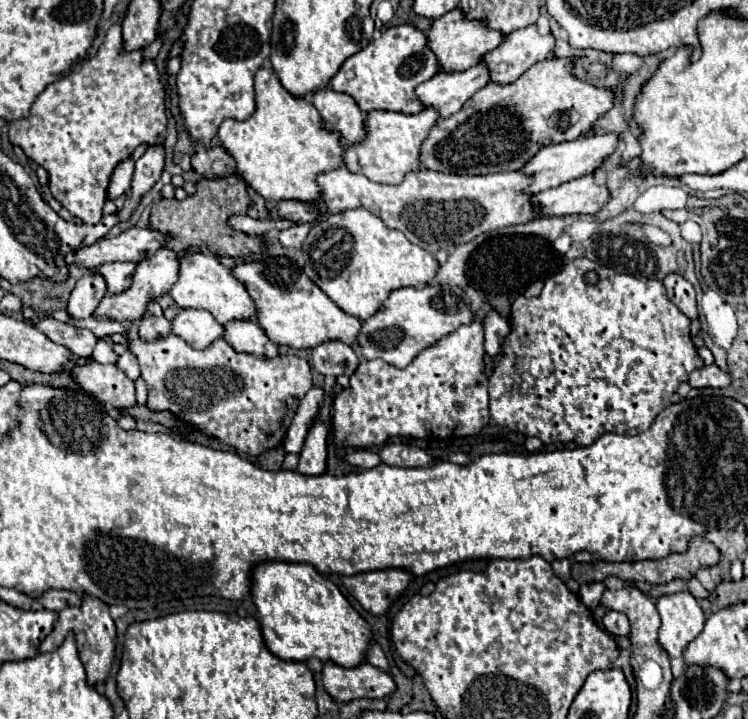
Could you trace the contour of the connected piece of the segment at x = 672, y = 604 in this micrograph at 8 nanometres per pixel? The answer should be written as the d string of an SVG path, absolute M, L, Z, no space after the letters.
M690 592L664 594L656 600L662 626L658 630L658 642L670 658L682 656L682 650L702 632L704 612L698 600Z

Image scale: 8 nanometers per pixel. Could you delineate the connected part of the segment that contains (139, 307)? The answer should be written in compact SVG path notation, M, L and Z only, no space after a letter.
M168 248L158 250L154 256L142 260L136 266L136 276L134 276L132 288L128 292L122 292L122 294L106 296L100 302L100 306L96 308L96 316L106 316L106 318L112 318L112 320L140 320L146 314L146 304L152 298L158 300L162 294L166 294L168 288L176 282L176 276L178 276L178 256L176 256L176 252L172 252Z

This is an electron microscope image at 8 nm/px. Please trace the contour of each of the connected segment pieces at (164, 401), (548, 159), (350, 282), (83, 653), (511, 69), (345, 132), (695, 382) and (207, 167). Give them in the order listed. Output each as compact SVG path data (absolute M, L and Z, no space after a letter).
M168 334L166 338L156 338L156 340L136 338L128 340L126 346L140 362L142 380L148 386L146 406L150 410L154 412L168 410L178 420L200 428L206 436L214 436L224 444L236 448L240 454L248 454L254 458L260 456L264 450L282 444L300 400L312 388L312 370L304 358L290 354L266 358L266 372L264 372L264 358L256 358L252 354L238 354L222 338L214 340L204 350L188 346L176 334Z
M606 134L606 136L580 136L578 140L572 140L572 142L560 142L560 144L544 146L532 160L528 160L520 168L520 172L524 172L526 176L532 178L532 184L524 192L526 194L536 194L536 192L542 192L542 190L548 190L548 188L556 188L564 182L576 180L580 176L592 174L594 168L598 168L600 162L608 154L612 154L616 144L618 144L618 136Z
M356 208L356 210L348 210L344 214L336 214L336 216L328 216L322 222L316 222L310 228L308 238L302 244L304 250L304 272L310 276L310 280L328 294L328 298L346 314L358 318L358 320L368 320L374 312L378 312L382 308L382 302L386 300L386 296L396 290L396 288L424 288L428 286L428 282L436 276L438 264L434 260L434 256L430 252L426 252L424 248L412 244L402 232L390 230L376 214L368 212L366 208Z
M84 592L80 606L68 606L68 608L58 612L58 620L54 624L54 630L40 644L40 652L54 652L62 644L62 640L66 638L68 632L74 632L74 636L76 636L78 654L80 654L80 660L82 660L82 664L86 668L88 682L92 686L98 684L98 682L104 682L108 672L110 672L112 658L114 658L114 648L116 648L116 628L114 628L114 620L110 618L108 604L88 596Z
M528 26L504 36L502 44L482 56L488 66L490 82L506 86L518 80L532 64L552 56L552 34L538 34L536 26Z
M324 88L316 90L312 98L316 110L320 112L324 128L338 132L340 144L344 148L364 138L364 114L352 96Z
M716 364L698 368L698 370L692 372L688 378L690 378L688 384L690 384L692 388L726 388L726 386L730 386L730 382L732 382L730 376L728 376L728 372L720 370Z
M200 148L200 150L196 150L194 154L192 154L192 168L194 168L194 172L198 172L200 176L214 176L214 172L212 172L212 158L208 156L208 150L204 150L204 148Z

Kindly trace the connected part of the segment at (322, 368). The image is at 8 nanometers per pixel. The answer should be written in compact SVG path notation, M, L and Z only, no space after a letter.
M328 340L312 350L314 368L324 376L350 376L358 368L358 356L352 346L340 340Z

